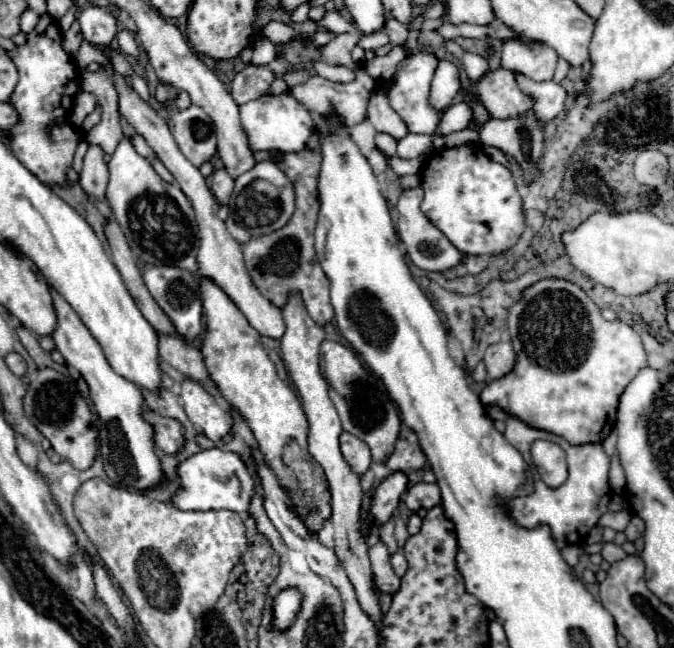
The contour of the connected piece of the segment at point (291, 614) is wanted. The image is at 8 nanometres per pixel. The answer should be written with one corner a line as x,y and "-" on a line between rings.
284,588
272,598
272,620
270,630
286,632
292,628
302,608
302,592
298,588

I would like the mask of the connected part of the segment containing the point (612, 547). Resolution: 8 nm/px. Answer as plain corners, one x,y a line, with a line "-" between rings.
606,542
604,546
602,546
602,558
606,560
606,562
616,562
616,560
622,560
624,556
626,556
626,552
618,546
618,544
614,544
614,542

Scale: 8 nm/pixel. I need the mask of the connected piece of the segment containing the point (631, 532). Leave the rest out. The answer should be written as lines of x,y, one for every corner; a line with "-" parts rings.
634,514
632,520
630,520
630,524
628,524
628,528
626,528
626,536
628,536
630,542
634,542
642,534
644,534
644,520

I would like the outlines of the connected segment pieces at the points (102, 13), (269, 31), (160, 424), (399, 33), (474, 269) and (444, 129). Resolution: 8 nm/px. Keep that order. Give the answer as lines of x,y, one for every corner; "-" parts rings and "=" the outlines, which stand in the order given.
100,6
84,8
78,22
80,22
80,28
82,28
84,40
88,40
94,46
110,44
114,40
116,32
118,32
116,18
=
268,22
266,26
262,26
260,32
262,32
262,36
266,36
274,44
286,44
286,42
294,40
292,26
284,24
284,22
=
144,410
142,416
144,416
144,420
150,422
152,428
154,428
154,444
156,444
162,452
168,452
168,454
178,452
178,448
180,448
180,434
184,434
182,424
176,422
176,420
172,420
172,418
158,416
158,414
152,412
152,410
=
392,18
386,20
384,32
388,34
392,46
402,46
402,44
406,44
406,40
408,40
408,30
406,30
406,26
400,24
398,20
392,20
=
466,256
464,260
464,268
468,274
478,274
488,266
488,258
486,256
=
454,104
448,110
444,110
444,116
440,120
440,134
452,134
458,130
464,130
472,120
472,110
466,104

